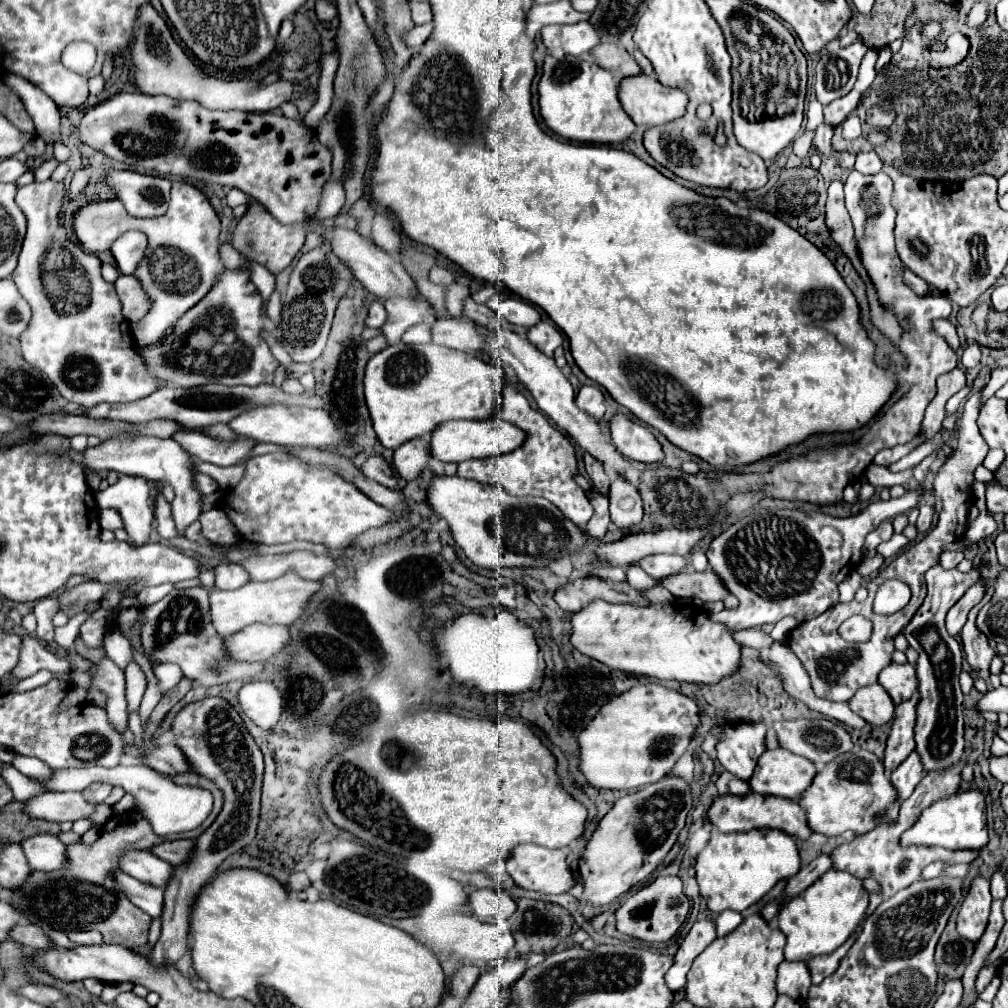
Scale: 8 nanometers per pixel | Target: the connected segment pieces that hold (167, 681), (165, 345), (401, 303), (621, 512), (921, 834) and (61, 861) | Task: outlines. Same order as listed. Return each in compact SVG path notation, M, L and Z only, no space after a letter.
M170 663L156 666L156 668L153 668L153 673L159 681L161 692L174 687L183 676L181 669L177 665Z
M224 270L214 288L174 324L162 344L138 348L138 352L158 380L174 382L180 388L210 382L226 386L272 384L278 360L260 338L260 330L272 328L272 320L262 316L262 296L250 282L248 272Z
M392 298L384 302L384 308L388 312L386 324L380 328L382 336L388 340L388 344L400 342L400 336L414 324L426 322L430 316L430 306L424 304L424 300L414 298Z
M618 476L612 482L610 490L610 516L618 528L630 530L642 520L642 498L638 498L638 490L634 483L625 477Z
M966 790L954 798L938 800L930 808L922 812L918 822L902 834L902 844L926 844L926 846L940 846L948 850L982 850L988 844L988 826L984 820L986 802L980 790Z
M38 834L22 842L28 864L38 872L54 872L66 868L68 856L66 846L58 840L58 836Z

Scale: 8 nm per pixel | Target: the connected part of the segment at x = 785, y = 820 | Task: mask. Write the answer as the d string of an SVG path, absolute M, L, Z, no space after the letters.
M748 792L746 796L720 796L712 804L708 816L710 816L710 822L720 832L748 832L754 828L778 828L798 840L806 840L812 834L806 822L806 812L798 806L798 802L788 798L758 794L758 792Z

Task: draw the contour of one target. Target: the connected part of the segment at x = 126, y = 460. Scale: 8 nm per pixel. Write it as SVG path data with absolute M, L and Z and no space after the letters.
M118 436L104 440L96 448L86 448L86 452L78 454L74 450L68 452L72 460L78 464L86 464L92 470L116 470L118 474L130 474L130 476L144 476L150 482L164 482L174 488L174 500L172 500L172 516L178 528L178 534L184 536L184 530L198 520L202 512L202 494L196 490L194 484L194 458L176 442L176 440L162 440L162 438L130 438L130 436Z

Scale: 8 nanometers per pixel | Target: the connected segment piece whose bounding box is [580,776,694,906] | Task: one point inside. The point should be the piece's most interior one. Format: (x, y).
(634, 837)

